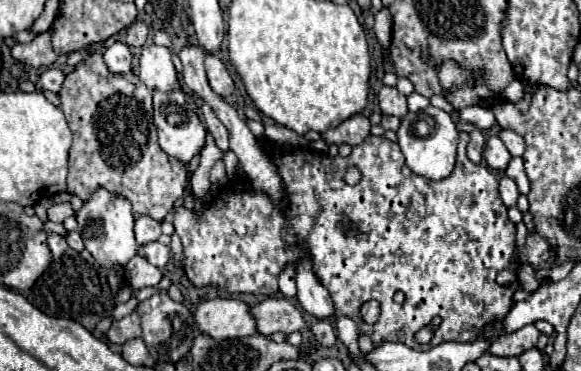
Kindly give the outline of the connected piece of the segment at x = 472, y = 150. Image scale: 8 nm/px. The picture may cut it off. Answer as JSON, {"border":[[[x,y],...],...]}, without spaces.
{"border":[[[455,110],[455,112],[451,112],[451,116],[453,116],[453,120],[455,120],[455,126],[457,126],[459,130],[463,130],[463,132],[469,132],[471,140],[469,140],[469,146],[467,146],[467,156],[469,156],[469,160],[471,160],[471,162],[479,164],[479,162],[481,162],[481,150],[483,150],[483,144],[485,144],[485,138],[483,138],[481,130],[479,130],[475,124],[471,124],[471,122],[465,122],[465,120],[461,120],[457,110]]]}

